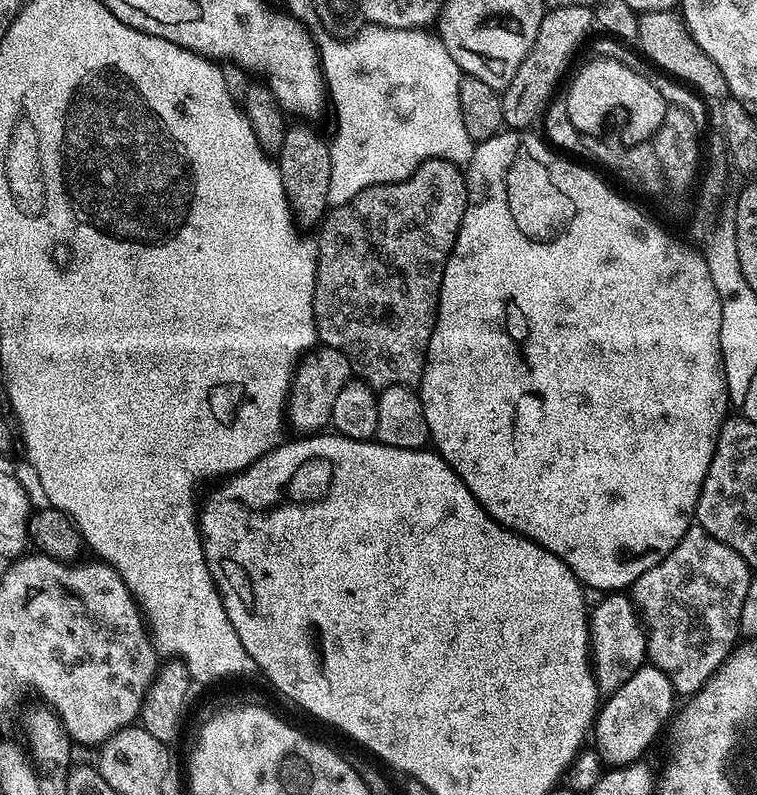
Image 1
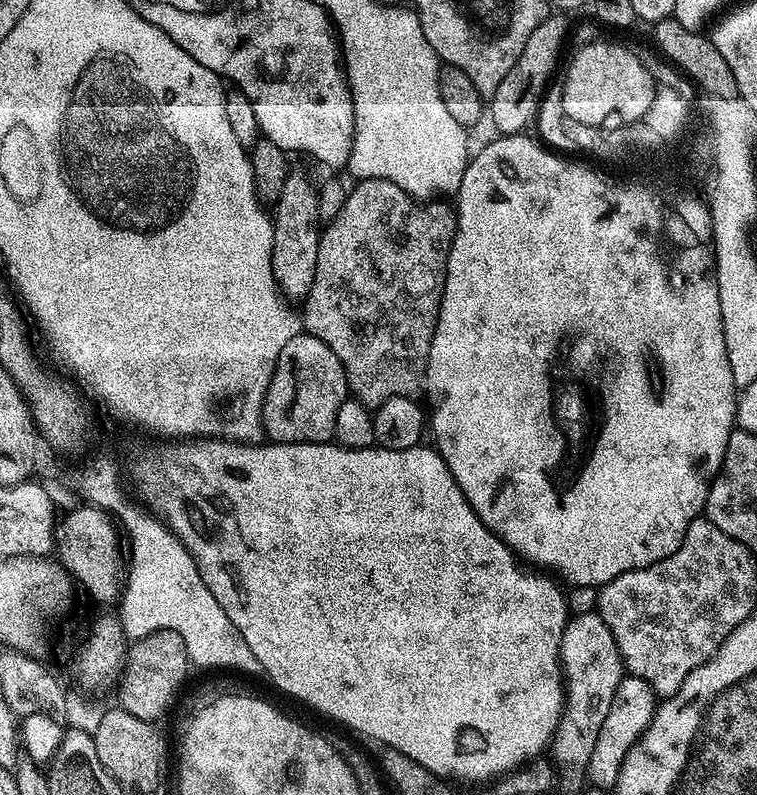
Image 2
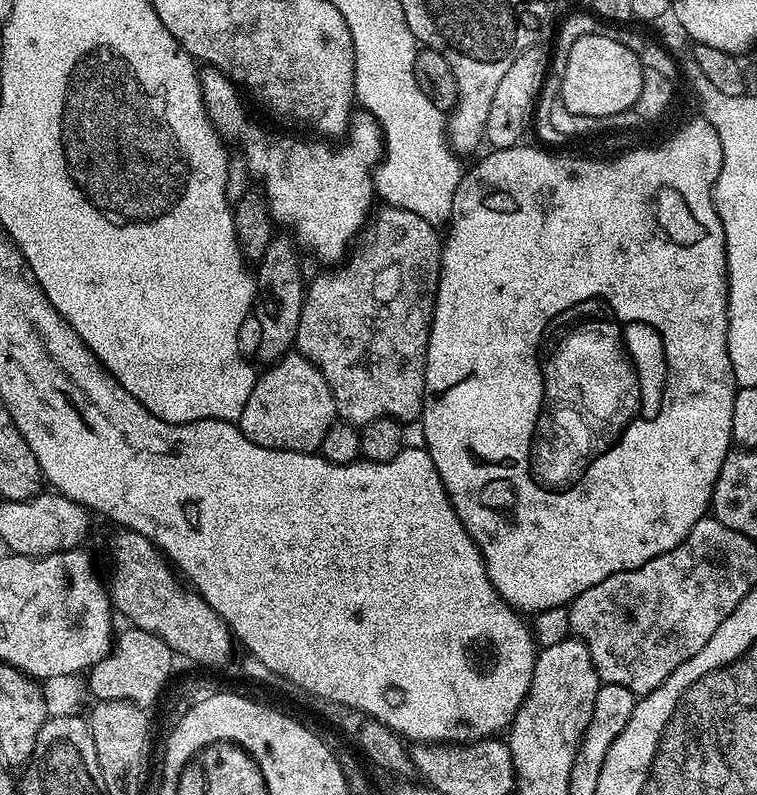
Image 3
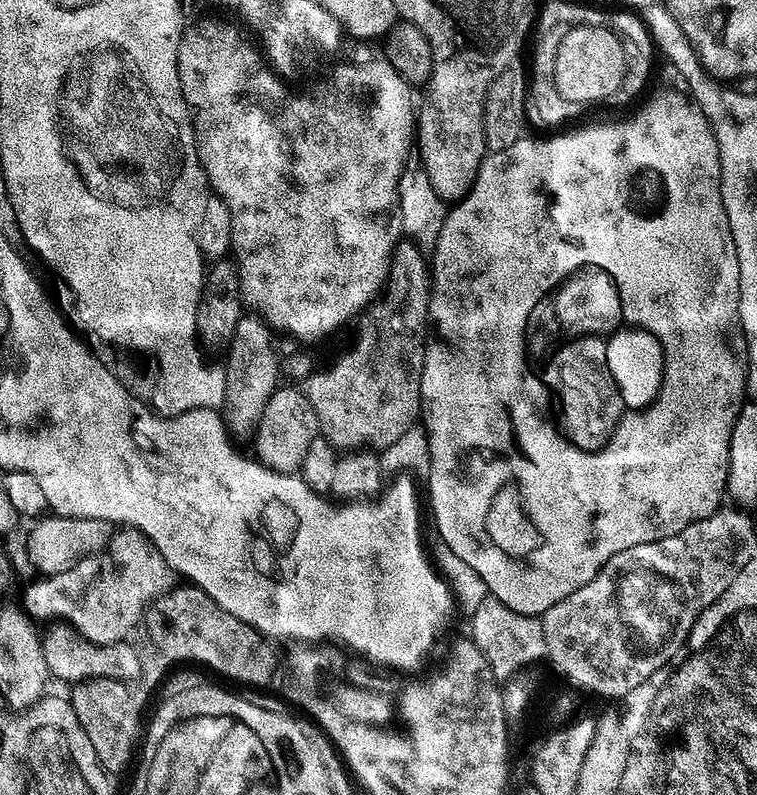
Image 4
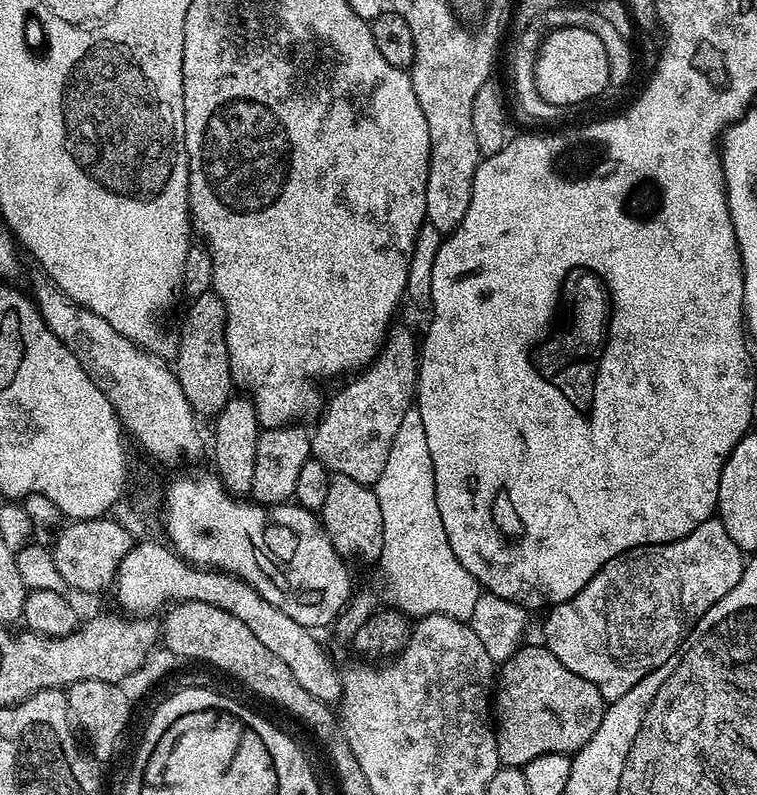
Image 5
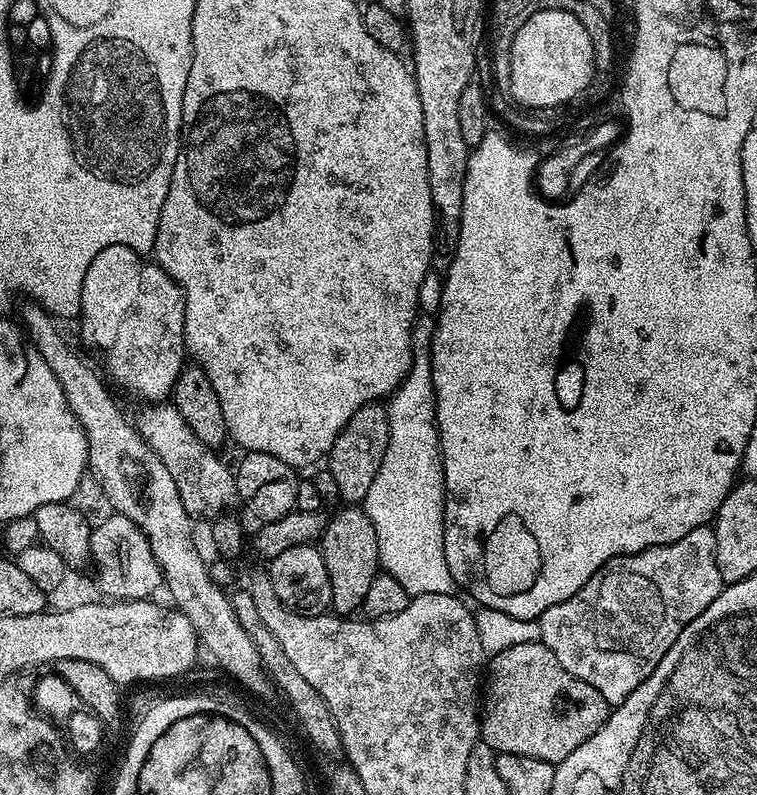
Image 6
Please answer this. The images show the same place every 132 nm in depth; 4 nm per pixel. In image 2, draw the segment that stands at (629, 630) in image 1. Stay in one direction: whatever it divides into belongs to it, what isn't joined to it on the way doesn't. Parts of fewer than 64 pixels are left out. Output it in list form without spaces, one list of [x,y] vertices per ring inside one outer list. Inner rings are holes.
[[[595,610],[573,615],[569,619],[562,636],[560,660],[566,679],[566,701],[550,752],[562,763],[584,770],[598,743],[598,730],[602,730],[602,722],[606,722],[606,714],[610,714],[618,686],[625,678],[624,659],[620,656],[614,634],[608,629],[599,611]]]

